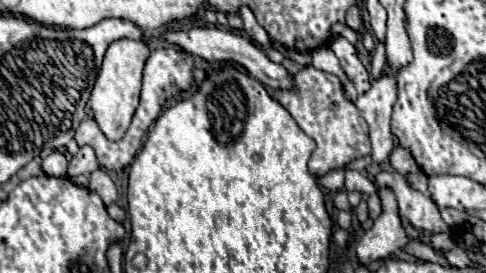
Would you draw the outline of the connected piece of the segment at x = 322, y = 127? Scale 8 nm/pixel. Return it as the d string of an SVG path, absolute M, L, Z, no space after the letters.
M306 65L292 75L290 89L274 89L272 97L294 117L298 127L316 141L316 149L308 161L308 171L314 177L322 177L332 169L346 169L354 159L370 155L368 125L356 105L344 95L344 87L336 75Z

